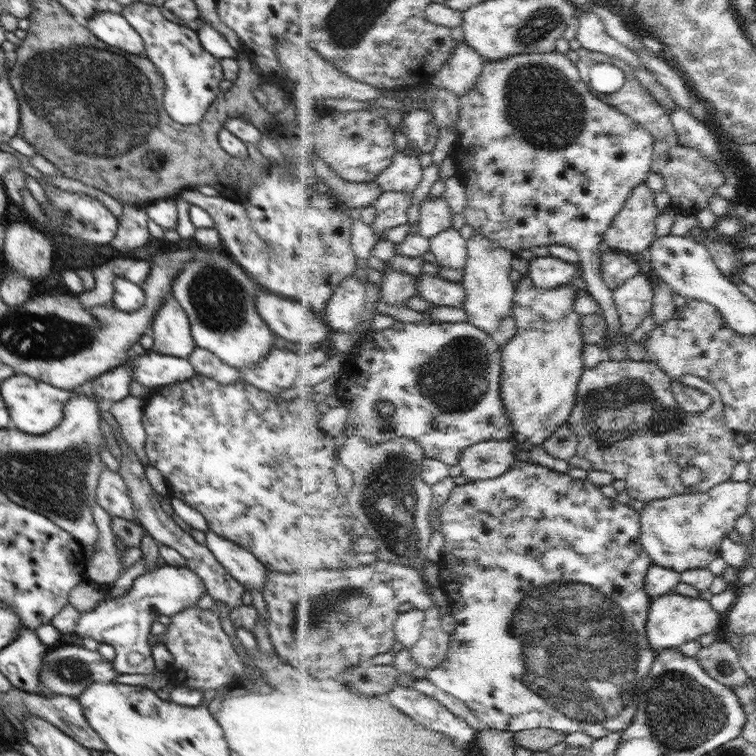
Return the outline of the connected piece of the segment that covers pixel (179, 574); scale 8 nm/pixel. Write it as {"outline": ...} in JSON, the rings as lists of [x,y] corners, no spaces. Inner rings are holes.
{"outline":[[[163,565],[154,571],[146,570],[124,595],[115,599],[104,598],[90,612],[81,613],[74,631],[81,637],[88,635],[113,646],[117,652],[113,667],[119,674],[151,674],[157,670],[148,643],[152,623],[158,620],[158,616],[171,617],[196,605],[206,592],[202,579],[186,566]]]}

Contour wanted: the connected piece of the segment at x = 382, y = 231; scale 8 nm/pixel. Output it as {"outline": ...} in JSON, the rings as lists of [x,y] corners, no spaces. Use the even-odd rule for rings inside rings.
{"outline":[[[385,192],[374,205],[378,210],[378,218],[374,229],[378,240],[387,240],[386,232],[390,228],[398,228],[410,222],[410,210],[414,206],[412,192]]]}

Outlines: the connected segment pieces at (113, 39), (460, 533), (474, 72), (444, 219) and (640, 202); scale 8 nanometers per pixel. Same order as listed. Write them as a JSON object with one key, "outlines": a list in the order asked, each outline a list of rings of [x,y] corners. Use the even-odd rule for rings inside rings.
{"outlines":[[[[100,11],[88,18],[87,27],[102,42],[123,52],[130,52],[130,56],[139,56],[145,51],[142,37],[121,14]]],[[[518,458],[514,467],[503,476],[488,480],[471,481],[456,486],[450,498],[440,508],[443,522],[442,532],[446,546],[440,561],[442,587],[450,603],[452,616],[458,621],[452,634],[450,651],[442,665],[428,670],[435,686],[446,690],[456,700],[463,700],[482,720],[485,728],[496,728],[512,732],[546,727],[568,734],[584,731],[594,739],[608,737],[614,731],[629,729],[641,708],[642,683],[652,672],[659,655],[650,643],[648,626],[653,606],[652,595],[646,588],[650,569],[655,565],[653,556],[642,541],[642,513],[634,504],[623,504],[615,498],[608,498],[602,488],[591,479],[574,480],[566,472],[552,470],[528,460]]],[[[468,41],[460,42],[454,55],[444,68],[437,72],[432,82],[437,87],[446,87],[460,96],[470,93],[485,70],[485,57],[470,46]]],[[[445,197],[427,198],[422,202],[419,232],[429,239],[454,226],[452,208]]],[[[644,183],[635,189],[612,229],[608,230],[605,240],[614,250],[632,255],[652,249],[658,238],[660,214],[656,192]]]]}

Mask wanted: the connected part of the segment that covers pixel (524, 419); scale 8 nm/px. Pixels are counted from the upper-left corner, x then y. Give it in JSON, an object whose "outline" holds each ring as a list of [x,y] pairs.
{"outline":[[[526,274],[517,284],[514,315],[518,320],[519,332],[504,348],[502,366],[502,392],[507,412],[511,415],[515,429],[514,440],[519,443],[522,454],[527,454],[538,445],[545,445],[558,430],[568,424],[580,398],[580,382],[586,372],[586,339],[582,331],[583,316],[576,312],[578,291],[574,284],[562,284],[558,288],[539,287],[536,281]]]}

